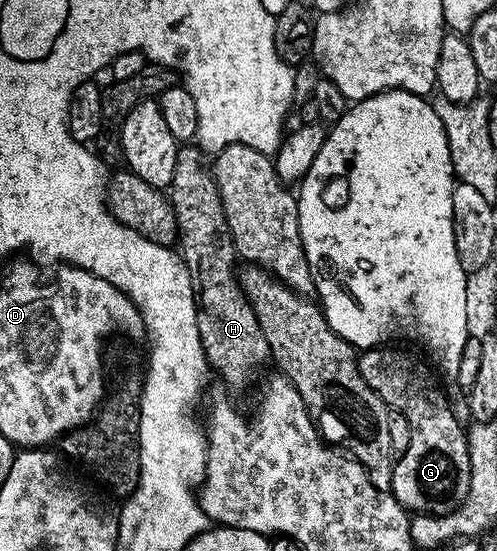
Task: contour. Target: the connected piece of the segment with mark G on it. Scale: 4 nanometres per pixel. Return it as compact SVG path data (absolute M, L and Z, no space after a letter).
M383 344L363 349L358 354L358 367L360 376L364 376L364 384L368 384L368 388L372 388L372 392L376 392L390 410L400 412L408 420L408 428L412 432L408 452L394 463L394 499L407 512L417 512L422 516L451 514L462 505L470 487L467 431L464 426L462 430L445 392L438 387L435 371L429 365L426 367L416 355L406 350L393 350L392 347Z

